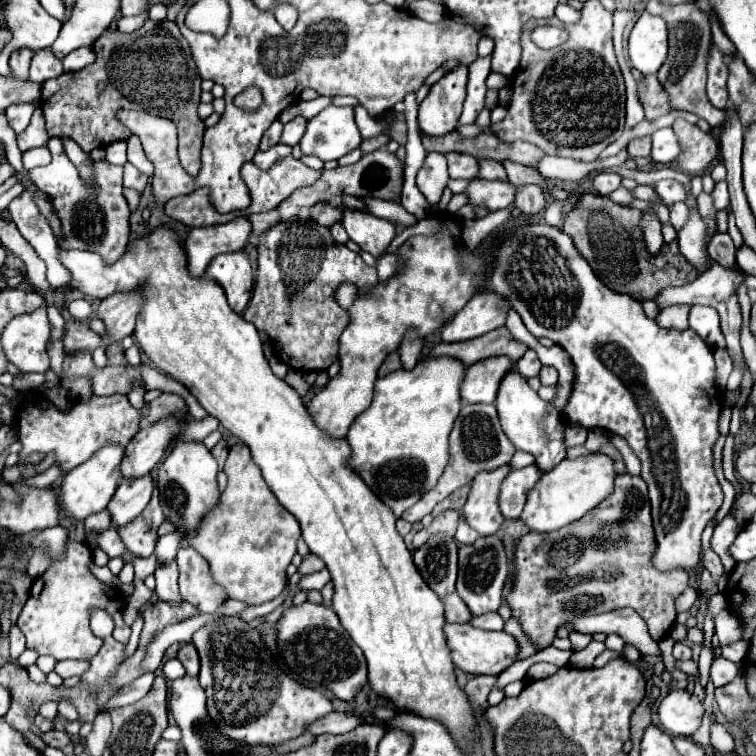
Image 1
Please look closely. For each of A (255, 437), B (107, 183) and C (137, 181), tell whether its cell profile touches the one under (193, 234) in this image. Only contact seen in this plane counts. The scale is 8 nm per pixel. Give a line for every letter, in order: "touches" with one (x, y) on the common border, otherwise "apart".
A: touches (186, 263)
B: apart
C: apart

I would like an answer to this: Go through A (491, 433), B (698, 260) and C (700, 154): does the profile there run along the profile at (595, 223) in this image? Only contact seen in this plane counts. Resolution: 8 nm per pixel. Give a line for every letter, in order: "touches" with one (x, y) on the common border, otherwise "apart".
A: apart
B: touches (685, 258)
C: apart

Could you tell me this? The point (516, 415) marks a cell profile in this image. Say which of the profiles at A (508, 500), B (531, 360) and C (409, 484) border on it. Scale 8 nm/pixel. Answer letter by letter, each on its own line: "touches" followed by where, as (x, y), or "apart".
A: touches (538, 468)
B: touches (521, 374)
C: apart

